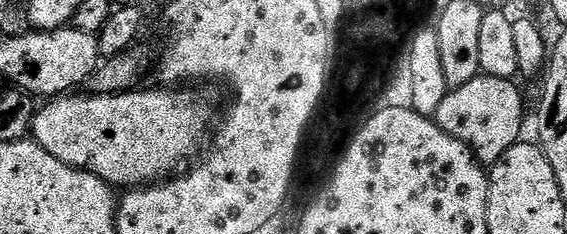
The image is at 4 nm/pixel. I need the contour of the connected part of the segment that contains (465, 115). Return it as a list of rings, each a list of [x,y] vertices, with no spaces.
[[[479,75],[467,82],[467,86],[450,90],[437,111],[435,119],[438,126],[466,144],[473,152],[473,157],[483,166],[499,162],[499,158],[503,158],[503,154],[522,139],[525,100],[515,84],[512,79]]]

